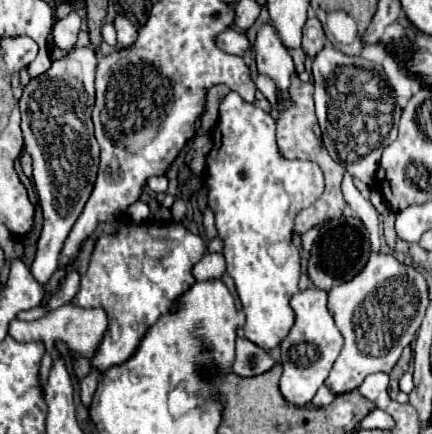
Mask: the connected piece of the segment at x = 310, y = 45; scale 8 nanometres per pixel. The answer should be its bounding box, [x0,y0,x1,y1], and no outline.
[302,16,326,58]

